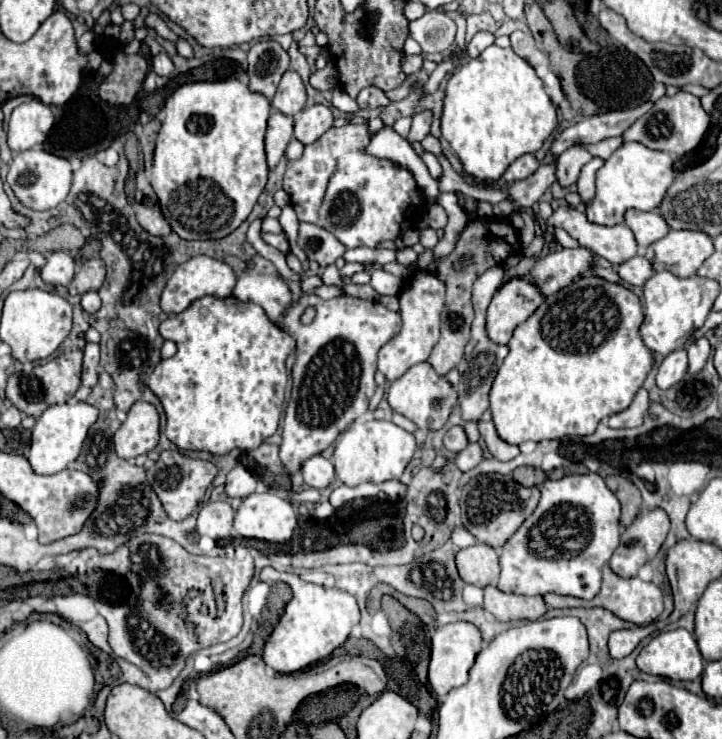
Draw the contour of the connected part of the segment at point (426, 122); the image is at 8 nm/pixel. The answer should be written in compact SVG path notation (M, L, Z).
M423 110L423 112L417 112L413 116L413 124L411 124L411 132L407 136L409 142L421 142L427 134L429 134L429 128L431 128L431 118L433 118L433 110Z

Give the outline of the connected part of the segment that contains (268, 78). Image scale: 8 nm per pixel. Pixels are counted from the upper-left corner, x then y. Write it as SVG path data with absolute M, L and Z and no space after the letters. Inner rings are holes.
M261 40L249 50L249 88L273 98L283 72L289 70L289 54L275 40Z

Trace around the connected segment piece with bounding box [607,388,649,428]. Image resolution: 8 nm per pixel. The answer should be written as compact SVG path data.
M641 388L635 394L631 406L625 408L623 412L617 412L617 414L609 416L607 424L611 428L635 428L635 426L639 426L643 422L643 416L645 416L647 408L649 408L649 394L647 394L645 388Z

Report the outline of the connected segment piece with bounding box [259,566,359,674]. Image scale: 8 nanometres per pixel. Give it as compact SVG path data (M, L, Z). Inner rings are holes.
M263 568L259 578L263 582L285 582L293 590L293 600L285 606L285 614L279 618L279 624L265 642L263 660L279 674L299 672L319 660L331 656L351 634L353 626L359 622L357 600L339 588L323 588L311 582L301 580L297 574L279 572L275 568Z

